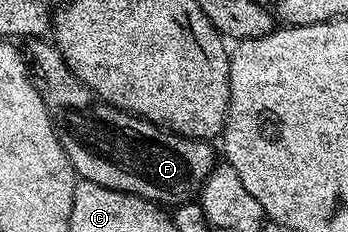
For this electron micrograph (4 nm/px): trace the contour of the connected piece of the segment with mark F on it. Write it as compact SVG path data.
M36 39L29 45L32 46L26 49L26 57L30 62L30 76L36 82L36 90L42 95L42 103L50 115L52 125L77 178L98 183L107 189L117 189L123 193L132 193L136 197L145 197L147 201L154 201L160 207L184 205L199 194L204 180L218 164L217 150L215 153L209 142L198 141L194 137L179 137L177 133L169 133L168 130L142 117L136 117L133 113L115 109L107 101L101 101L72 74L51 40Z

